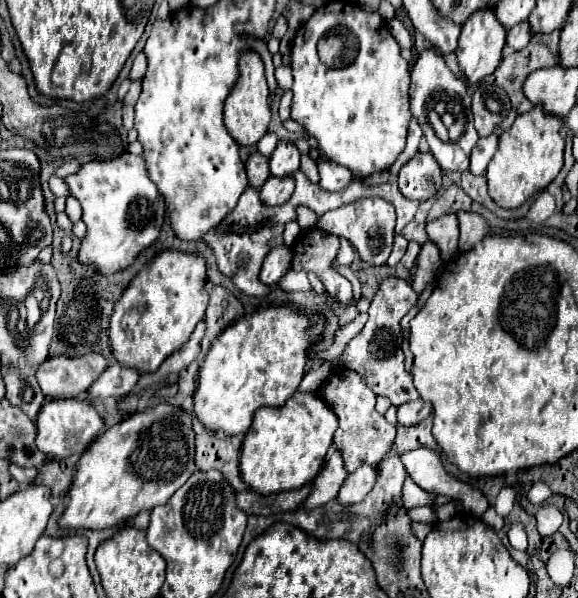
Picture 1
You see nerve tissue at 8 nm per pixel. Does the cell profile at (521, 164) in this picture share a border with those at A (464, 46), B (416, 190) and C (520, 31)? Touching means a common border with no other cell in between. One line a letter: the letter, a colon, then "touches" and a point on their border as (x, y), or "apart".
A: apart
B: apart
C: apart

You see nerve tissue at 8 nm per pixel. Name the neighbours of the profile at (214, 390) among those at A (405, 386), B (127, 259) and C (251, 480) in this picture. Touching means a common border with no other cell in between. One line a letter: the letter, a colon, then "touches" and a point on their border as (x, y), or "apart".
A: touches (302, 378)
B: apart
C: touches (270, 406)

